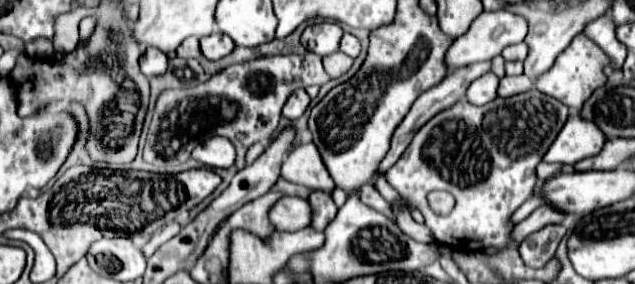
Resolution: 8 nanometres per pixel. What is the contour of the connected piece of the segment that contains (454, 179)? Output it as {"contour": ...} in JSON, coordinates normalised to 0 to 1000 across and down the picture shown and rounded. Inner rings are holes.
{"contour":[[[849,317],[780,345],[761,373],[723,352],[657,458],[644,521],[613,592],[609,634],[644,725],[666,754],[685,852],[698,866],[754,852],[761,873],[792,880],[805,859],[811,803],[805,761],[839,683],[843,592],[883,465],[893,408],[896,380],[890,366]],[[679,669],[701,669],[717,690],[720,718],[710,754],[688,761],[679,746],[669,697]]]}

